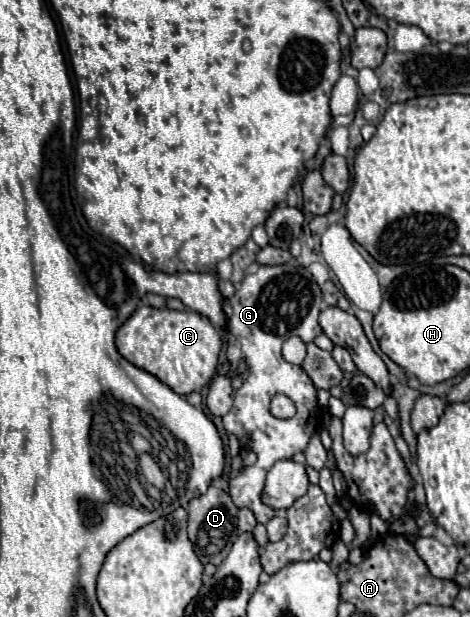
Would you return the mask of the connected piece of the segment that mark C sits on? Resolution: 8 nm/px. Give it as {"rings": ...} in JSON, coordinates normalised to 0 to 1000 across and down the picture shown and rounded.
{"rings":[[[291,498],[249,533],[245,559],[274,588],[330,608],[377,640],[402,640],[411,634],[428,634],[453,614],[474,556],[466,533],[415,504]]]}

